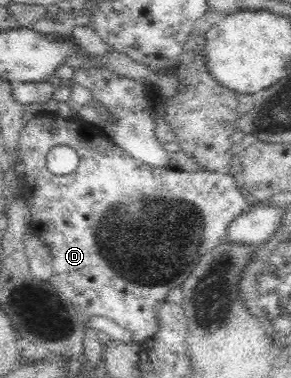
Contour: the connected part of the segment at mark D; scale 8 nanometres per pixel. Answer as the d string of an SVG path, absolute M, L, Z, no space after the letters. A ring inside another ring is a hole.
M40 113L37 116L29 117L25 125L20 128L18 146L18 161L24 163L25 170L24 184L20 194L22 195L21 200L26 203L30 214L29 230L44 241L44 244L48 246L53 256L53 275L49 278L48 282L58 288L68 300L71 300L74 308L85 318L105 316L113 320L113 322L118 323L118 326L126 328L126 330L132 330L132 334L134 334L132 342L136 344L140 344L141 341L143 342L156 330L155 305L160 303L161 300L164 300L169 290L179 288L182 282L190 276L192 268L198 264L199 260L204 256L204 253L216 248L221 243L228 224L230 224L238 214L242 214L242 212L250 208L250 205L246 203L246 199L244 199L242 193L238 190L236 173L228 175L204 170L188 172L175 167L170 169L154 168L128 155L123 148L120 148L102 132L102 128L86 123L84 120L78 118L66 119L58 114L50 113ZM60 145L72 147L79 157L76 170L74 170L72 174L61 177L54 176L54 174L49 171L46 159L50 149Z

